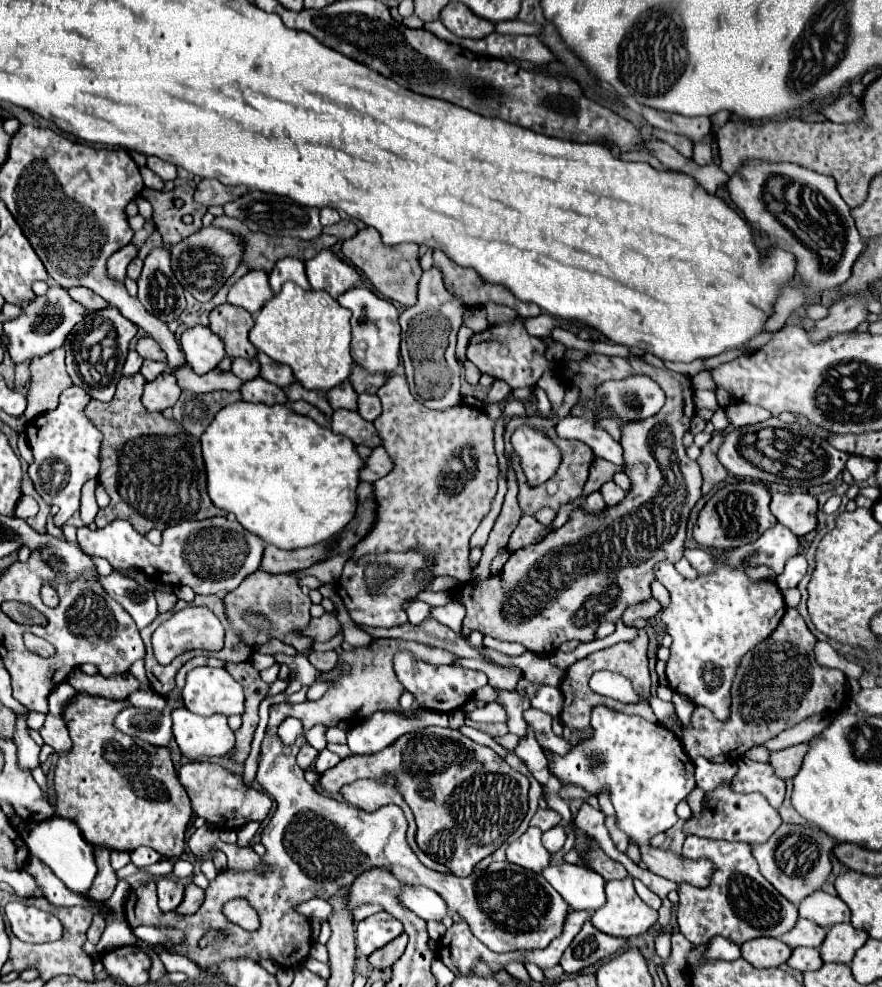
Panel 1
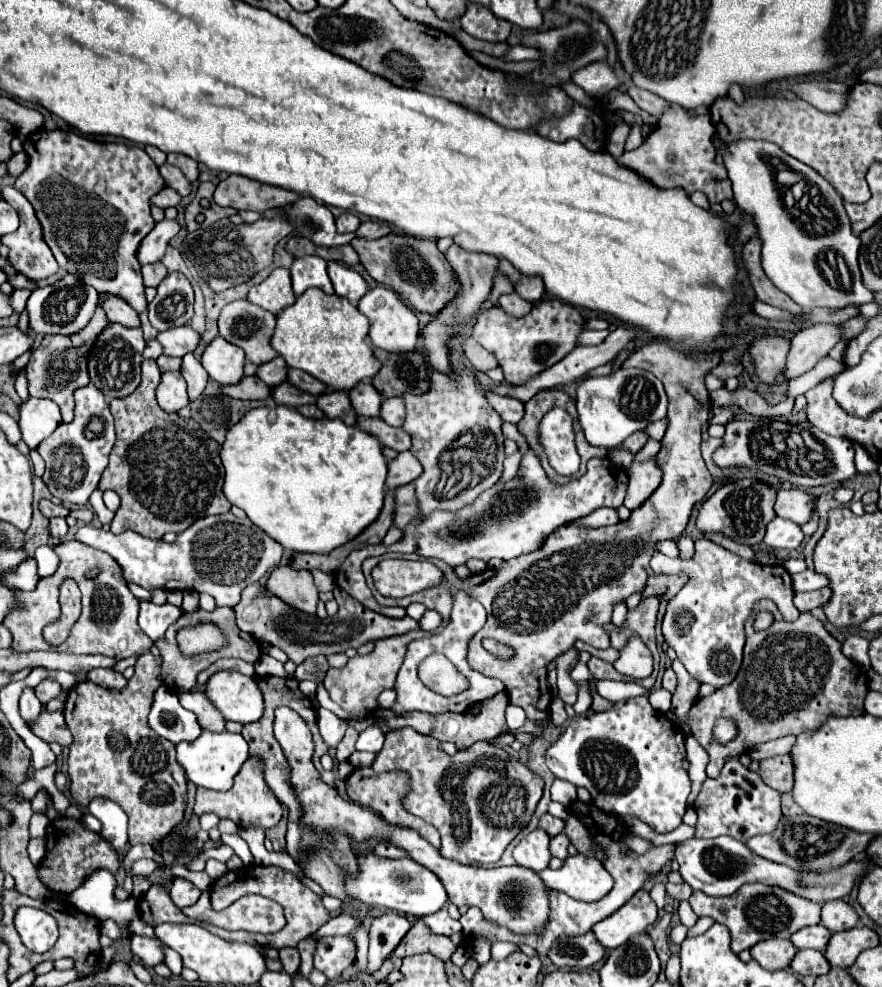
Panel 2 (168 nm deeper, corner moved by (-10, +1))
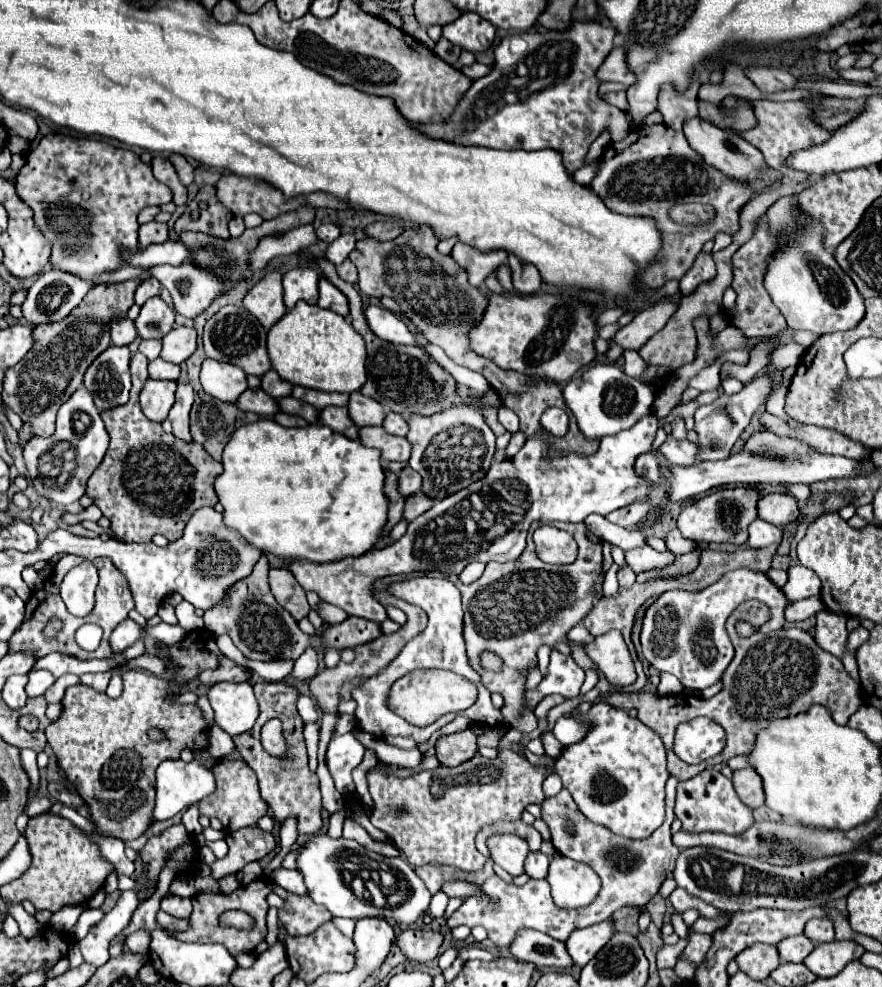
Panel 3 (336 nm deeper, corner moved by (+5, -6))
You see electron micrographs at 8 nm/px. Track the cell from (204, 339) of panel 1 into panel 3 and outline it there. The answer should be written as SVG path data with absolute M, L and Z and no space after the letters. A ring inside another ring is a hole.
M206 359L200 369L200 383L202 389L220 399L220 401L236 401L240 393L248 387L246 385L246 373L230 363L220 363L214 359Z

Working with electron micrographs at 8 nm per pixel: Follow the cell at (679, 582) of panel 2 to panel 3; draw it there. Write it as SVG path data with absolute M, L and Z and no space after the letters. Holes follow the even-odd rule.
M700 549L678 557L676 563L672 563L672 565L668 565L668 567L664 567L664 569L652 569L652 571L638 573L638 575L636 575L636 581L638 581L638 583L644 583L644 581L650 581L650 579L658 579L658 577L660 577L660 579L670 579L670 577L688 575L688 573L692 573L692 571L696 569L698 557L700 557Z

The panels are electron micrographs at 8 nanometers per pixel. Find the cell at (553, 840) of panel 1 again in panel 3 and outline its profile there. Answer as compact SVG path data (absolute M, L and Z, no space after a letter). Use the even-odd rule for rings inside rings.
M534 851L528 855L528 859L524 863L524 871L532 879L544 879L548 873L548 863L550 863L550 859L542 851Z

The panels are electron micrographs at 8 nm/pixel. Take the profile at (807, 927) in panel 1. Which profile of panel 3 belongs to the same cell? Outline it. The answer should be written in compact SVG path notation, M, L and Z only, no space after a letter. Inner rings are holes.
M806 935L786 937L784 941L778 943L780 959L790 961L790 963L802 963L810 955L812 949L814 949L814 943Z

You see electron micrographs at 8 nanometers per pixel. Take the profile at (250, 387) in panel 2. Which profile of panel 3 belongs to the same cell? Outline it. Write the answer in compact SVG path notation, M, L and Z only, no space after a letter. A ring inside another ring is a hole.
M246 389L234 403L238 409L242 411L252 411L252 413L258 413L262 417L270 417L278 411L278 405L276 405L276 399L268 397L262 389Z

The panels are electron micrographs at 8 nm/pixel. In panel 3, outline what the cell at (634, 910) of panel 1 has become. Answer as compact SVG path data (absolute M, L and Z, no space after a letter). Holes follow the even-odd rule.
M608 919L604 923L596 923L592 927L584 927L584 929L576 929L576 933L572 933L572 937L568 937L566 941L566 949L574 959L574 965L584 967L616 933L616 921Z

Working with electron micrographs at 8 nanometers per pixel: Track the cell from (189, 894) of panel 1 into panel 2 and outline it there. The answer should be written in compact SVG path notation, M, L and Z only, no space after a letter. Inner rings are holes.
M203 892L197 904L183 908L181 912L193 920L221 926L229 931L247 930L259 934L273 934L279 932L279 928L283 928L285 924L283 908L277 902L256 894L242 896L229 908L215 911L211 908L209 894Z

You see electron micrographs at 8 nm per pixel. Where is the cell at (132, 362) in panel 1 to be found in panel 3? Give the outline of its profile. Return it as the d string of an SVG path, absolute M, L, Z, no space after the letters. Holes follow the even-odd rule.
M160 339L142 341L142 343L138 345L138 351L140 351L140 353L144 353L150 361L152 361L152 359L156 359L156 357L160 355Z

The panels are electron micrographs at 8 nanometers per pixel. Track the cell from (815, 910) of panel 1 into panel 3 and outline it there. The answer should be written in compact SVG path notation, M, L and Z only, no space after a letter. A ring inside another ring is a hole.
M812 919L812 921L808 921L804 933L814 943L826 943L826 941L834 939L834 925L828 919Z

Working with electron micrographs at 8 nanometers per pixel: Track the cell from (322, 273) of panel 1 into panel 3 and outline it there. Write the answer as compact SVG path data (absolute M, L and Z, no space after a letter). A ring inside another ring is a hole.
M320 277L318 307L332 309L332 311L340 313L342 317L348 315L348 299L346 299L346 295L338 287L334 287L330 281L326 281L326 277Z

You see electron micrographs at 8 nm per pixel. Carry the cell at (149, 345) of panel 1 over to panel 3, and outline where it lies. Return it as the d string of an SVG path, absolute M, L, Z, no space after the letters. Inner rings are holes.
M178 327L162 337L160 357L170 363L182 363L196 351L196 329Z

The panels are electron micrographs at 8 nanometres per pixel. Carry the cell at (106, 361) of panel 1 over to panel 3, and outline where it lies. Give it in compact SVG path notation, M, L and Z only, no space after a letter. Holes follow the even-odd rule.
M110 345L86 369L84 387L92 389L94 403L100 411L124 405L128 401L130 357L132 353L128 347Z

